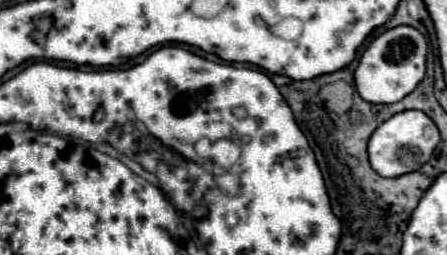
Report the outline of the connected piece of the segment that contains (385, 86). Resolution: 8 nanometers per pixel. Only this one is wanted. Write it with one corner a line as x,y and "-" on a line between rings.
408,25
388,29
386,33
378,35
362,53
358,69
354,71
356,91
368,103
388,105
404,99
404,95
412,93
418,87
418,83
424,79
426,51
428,51
428,43
418,29

